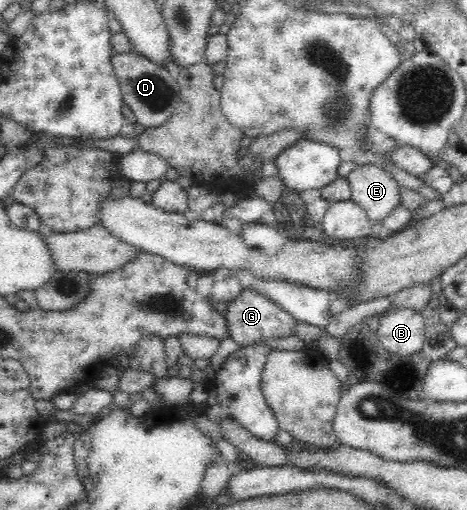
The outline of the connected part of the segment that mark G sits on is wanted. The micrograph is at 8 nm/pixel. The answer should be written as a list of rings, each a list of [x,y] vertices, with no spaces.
[[[245,285],[240,295],[232,303],[228,303],[228,308],[223,318],[227,323],[229,338],[239,347],[256,345],[256,343],[262,343],[263,340],[268,339],[296,336],[294,328],[299,323],[290,313],[286,313],[286,310],[272,302],[272,299]]]

